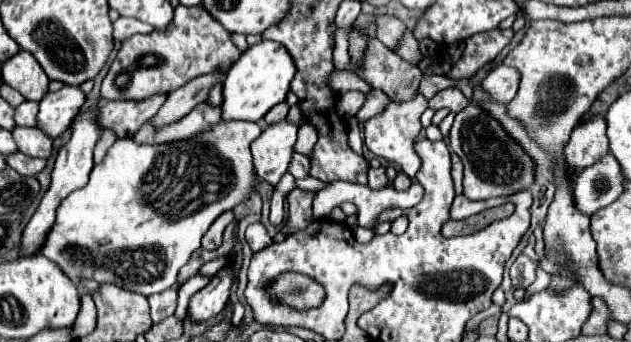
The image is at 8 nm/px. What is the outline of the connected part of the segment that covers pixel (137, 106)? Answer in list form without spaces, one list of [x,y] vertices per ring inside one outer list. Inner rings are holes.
[[[167,94],[145,98],[145,102],[131,102],[131,100],[103,102],[99,110],[99,124],[103,128],[113,128],[119,138],[133,136],[147,118],[157,114],[159,106],[163,106],[165,100]]]

